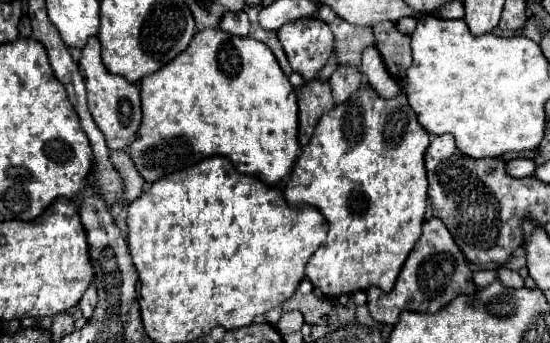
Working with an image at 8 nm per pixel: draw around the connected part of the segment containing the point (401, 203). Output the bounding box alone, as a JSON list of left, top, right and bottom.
[284,88,430,298]

